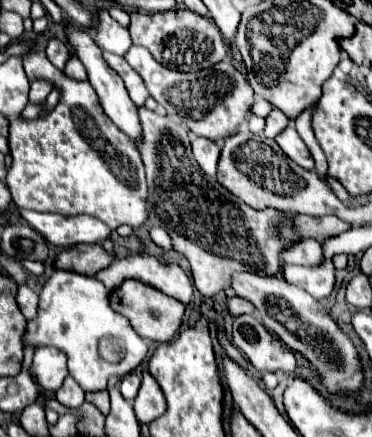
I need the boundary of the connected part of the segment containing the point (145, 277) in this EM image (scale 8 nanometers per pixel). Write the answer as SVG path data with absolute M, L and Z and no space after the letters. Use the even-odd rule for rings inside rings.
M133 255L127 259L115 259L109 267L95 275L109 291L121 287L127 279L143 281L183 303L189 303L193 295L193 285L179 265L163 263L151 255Z

